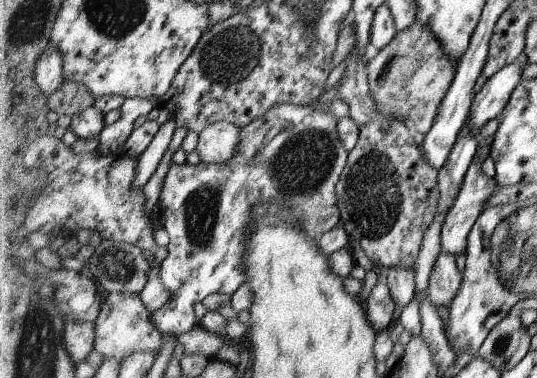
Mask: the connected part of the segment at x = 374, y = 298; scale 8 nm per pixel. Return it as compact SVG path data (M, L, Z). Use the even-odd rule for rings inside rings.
M385 282L376 284L365 301L368 322L377 332L387 329L393 320L395 308L393 297Z

